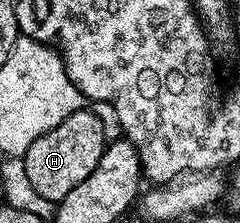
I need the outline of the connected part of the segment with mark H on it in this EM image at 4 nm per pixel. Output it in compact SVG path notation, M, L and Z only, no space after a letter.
M84 109L65 117L61 125L49 129L49 133L37 135L33 145L29 145L27 152L21 157L25 165L25 174L29 176L29 185L56 205L70 193L101 161L103 151L107 148L109 140L103 122L94 110Z

